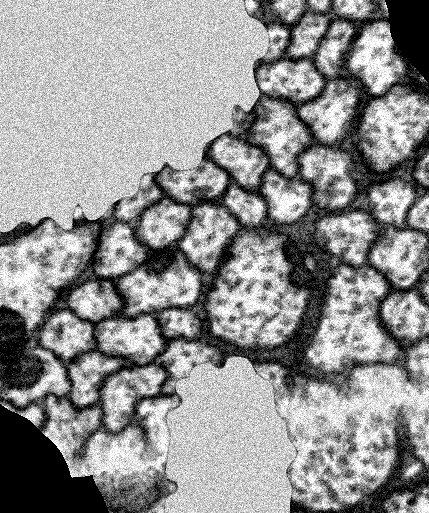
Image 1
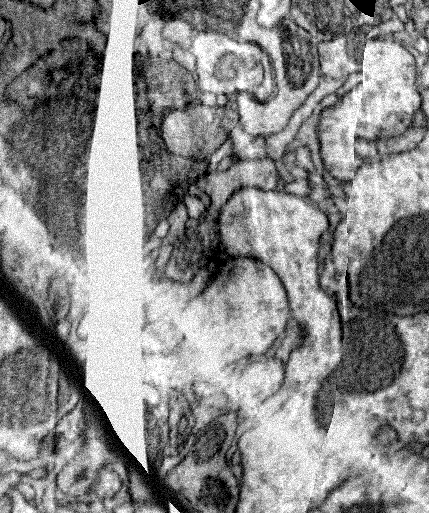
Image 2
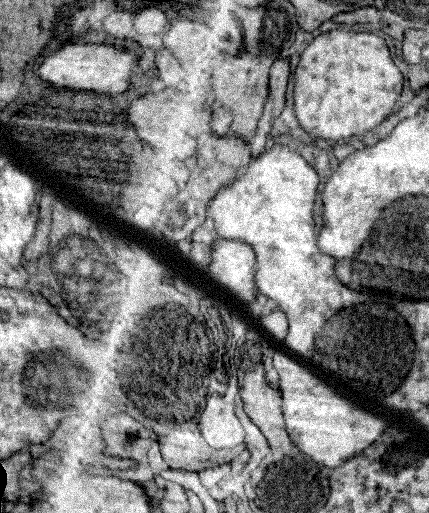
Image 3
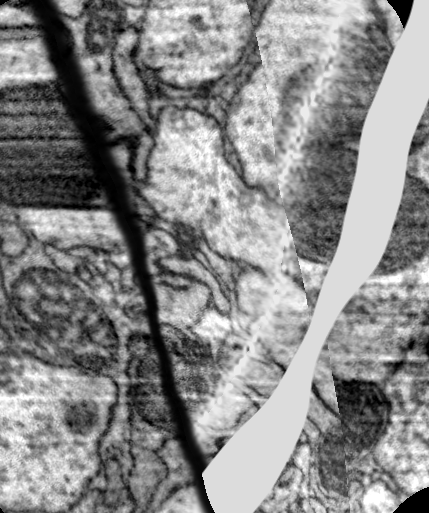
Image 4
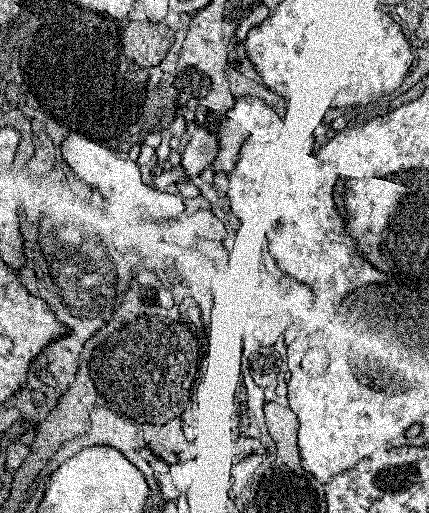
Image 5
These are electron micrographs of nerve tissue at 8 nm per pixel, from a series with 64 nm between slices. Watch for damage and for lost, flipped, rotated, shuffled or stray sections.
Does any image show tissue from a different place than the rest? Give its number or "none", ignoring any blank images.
1

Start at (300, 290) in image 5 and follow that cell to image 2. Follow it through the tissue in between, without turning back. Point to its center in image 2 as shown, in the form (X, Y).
(260, 380)

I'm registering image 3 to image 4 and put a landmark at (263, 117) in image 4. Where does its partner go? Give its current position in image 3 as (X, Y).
(364, 191)

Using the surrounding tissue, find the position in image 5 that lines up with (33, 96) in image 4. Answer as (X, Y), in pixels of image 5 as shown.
(99, 21)

